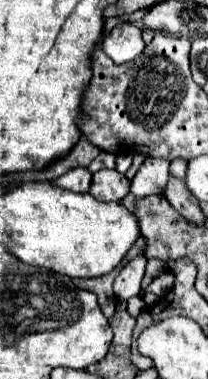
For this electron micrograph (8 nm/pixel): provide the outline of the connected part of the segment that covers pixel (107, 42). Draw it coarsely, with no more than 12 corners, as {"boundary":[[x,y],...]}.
{"boundary":[[122,22],[104,36],[102,48],[114,64],[144,50],[142,32]]}

